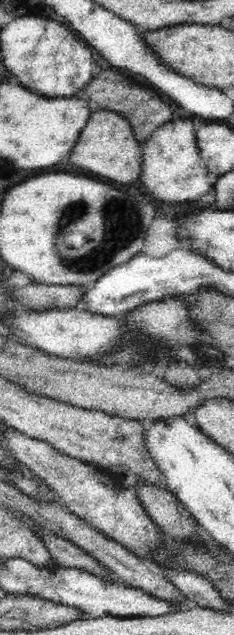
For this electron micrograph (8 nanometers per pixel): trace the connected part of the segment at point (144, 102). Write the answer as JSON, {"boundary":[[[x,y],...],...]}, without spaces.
{"boundary":[[[99,72],[99,76],[95,76],[95,80],[91,79],[83,88],[83,92],[79,92],[79,100],[85,100],[90,109],[107,108],[119,112],[131,123],[131,128],[139,142],[145,142],[158,126],[171,122],[169,104],[165,104],[153,88],[147,90],[143,86],[137,86],[125,76],[115,76],[115,72]]]}

